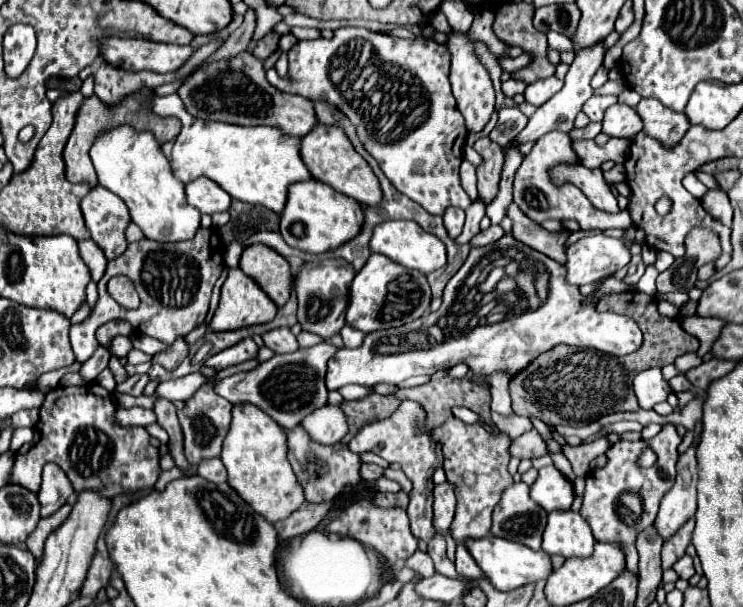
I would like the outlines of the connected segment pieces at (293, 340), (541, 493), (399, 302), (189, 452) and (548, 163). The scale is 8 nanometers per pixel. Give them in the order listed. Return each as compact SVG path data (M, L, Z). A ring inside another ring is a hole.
M283 327L283 329L275 329L263 335L263 341L269 349L273 349L275 353L295 353L299 349L297 337L291 333L291 329Z
M551 465L539 471L539 477L531 487L531 497L547 513L551 513L559 509L569 509L575 499L575 493L573 493L571 481Z
M373 253L365 267L355 275L351 285L351 301L347 307L347 323L359 331L373 333L379 329L401 327L423 317L431 303L431 289L421 271L401 267L383 255Z
M205 383L189 401L185 401L185 407L177 415L185 435L185 457L191 465L199 465L203 459L219 457L221 443L229 431L231 409L233 405L213 391L213 383Z
M551 131L543 137L537 139L537 143L533 145L531 153L523 159L521 167L515 173L515 183L513 183L513 201L519 205L519 209L533 221L543 223L547 219L575 219L581 229L585 231L593 231L593 229L627 229L633 225L632 219L627 210L611 214L597 209L583 193L581 189L577 189L575 185L563 185L563 187L555 187L551 185L549 179L549 169L559 165L559 163L573 163L577 161L575 151L571 149L571 139L561 133L561 131Z

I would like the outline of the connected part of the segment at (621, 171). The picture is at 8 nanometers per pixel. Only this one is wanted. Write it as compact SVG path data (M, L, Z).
M616 164L611 170L603 173L607 185L617 183L626 179L624 165Z

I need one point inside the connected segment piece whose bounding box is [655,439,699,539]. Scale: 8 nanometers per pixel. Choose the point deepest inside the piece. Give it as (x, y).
(680, 502)

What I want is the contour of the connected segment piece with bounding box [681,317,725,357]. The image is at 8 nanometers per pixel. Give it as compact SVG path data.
M685 317L681 325L690 335L697 335L700 342L697 353L703 357L713 347L713 341L717 341L717 335L725 327L725 321L715 317Z

